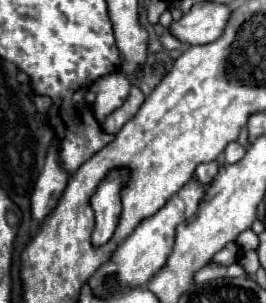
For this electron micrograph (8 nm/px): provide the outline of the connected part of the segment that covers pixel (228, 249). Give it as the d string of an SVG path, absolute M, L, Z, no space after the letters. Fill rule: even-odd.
M231 242L231 246L225 246L219 254L215 254L213 262L219 262L219 264L233 264L233 262L237 262L237 258L239 258L239 248L237 248L235 242Z

